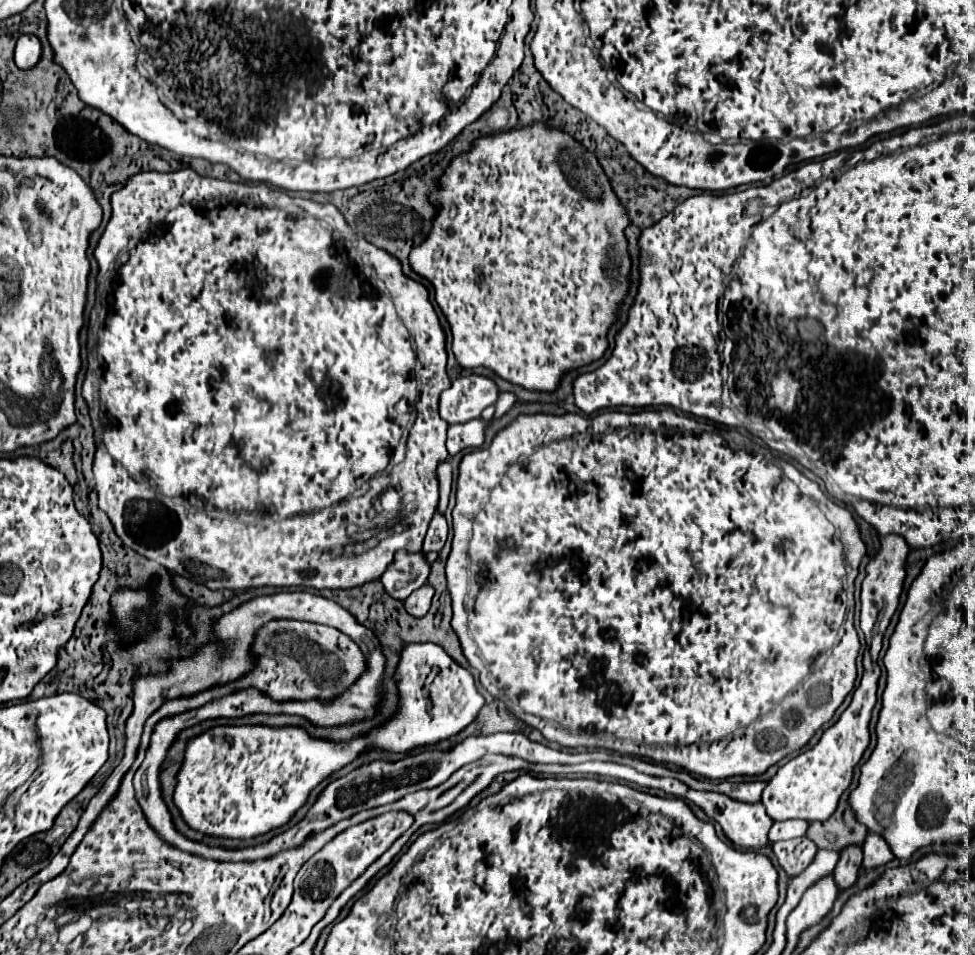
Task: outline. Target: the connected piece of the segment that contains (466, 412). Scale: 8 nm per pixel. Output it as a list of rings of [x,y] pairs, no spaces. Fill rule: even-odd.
[[[463,376],[451,384],[441,394],[439,408],[441,408],[441,418],[447,424],[457,424],[457,422],[467,422],[471,418],[479,418],[481,412],[495,404],[497,400],[497,388],[493,380],[485,376]]]

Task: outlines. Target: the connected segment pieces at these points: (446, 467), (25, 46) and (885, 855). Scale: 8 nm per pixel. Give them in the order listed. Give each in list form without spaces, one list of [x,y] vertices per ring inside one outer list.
[[[443,460],[437,466],[437,480],[439,480],[439,502],[438,511],[444,514],[447,510],[447,498],[451,492],[451,482],[453,482],[453,468],[451,468],[451,460]]]
[[[23,34],[15,46],[15,64],[23,70],[33,68],[41,58],[41,42],[33,34]]]
[[[867,834],[863,844],[863,870],[871,870],[877,866],[885,866],[893,860],[891,848],[877,834]]]

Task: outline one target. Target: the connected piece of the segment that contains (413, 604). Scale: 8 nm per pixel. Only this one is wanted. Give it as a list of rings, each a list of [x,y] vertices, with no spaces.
[[[425,584],[405,600],[405,610],[415,618],[423,618],[429,612],[431,598],[433,598],[433,588]]]

